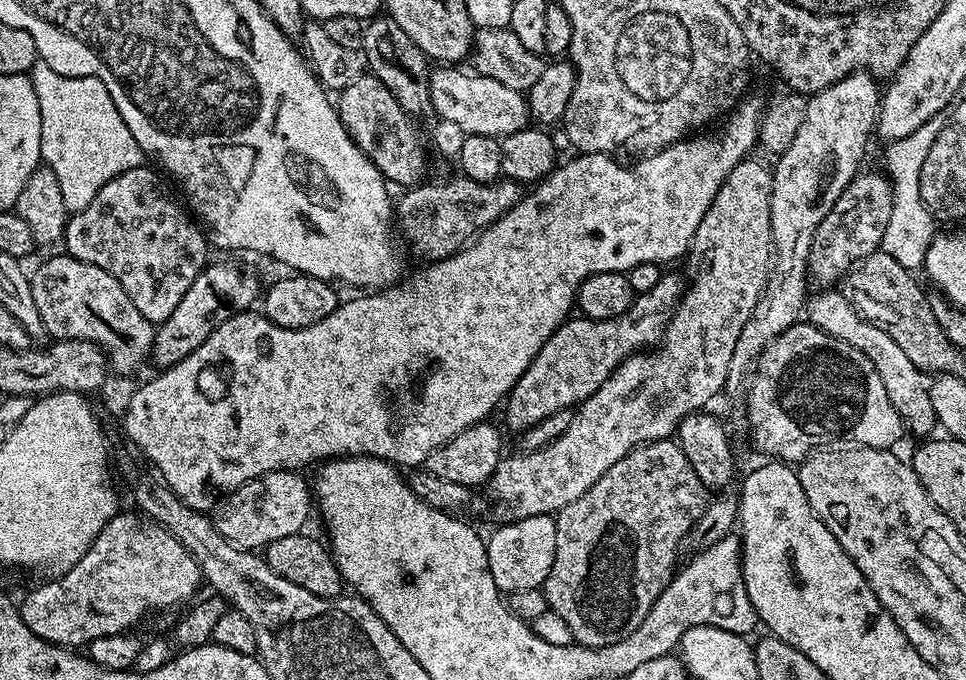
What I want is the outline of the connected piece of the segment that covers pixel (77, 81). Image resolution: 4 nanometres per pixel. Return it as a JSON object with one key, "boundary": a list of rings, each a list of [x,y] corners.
{"boundary":[[[43,62],[37,63],[36,67],[32,69],[30,79],[34,90],[38,94],[38,110],[42,118],[42,130],[40,131],[41,161],[52,171],[54,178],[58,180],[58,190],[62,190],[62,202],[68,208],[69,213],[81,212],[83,208],[90,206],[94,194],[98,194],[98,190],[102,190],[102,186],[106,186],[106,182],[110,182],[118,174],[122,174],[126,170],[134,170],[141,167],[145,163],[146,157],[138,146],[138,142],[134,142],[134,134],[130,134],[130,126],[126,126],[126,122],[122,122],[122,114],[118,114],[116,97],[110,94],[110,90],[101,80],[93,76],[63,76],[55,72],[50,65]]]}

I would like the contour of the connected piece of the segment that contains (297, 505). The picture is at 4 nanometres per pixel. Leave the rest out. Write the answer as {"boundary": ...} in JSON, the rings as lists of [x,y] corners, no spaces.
{"boundary":[[[268,470],[264,476],[228,493],[225,504],[215,509],[214,525],[218,534],[234,547],[247,550],[263,550],[278,538],[297,535],[308,520],[308,484],[296,475],[300,474],[292,470]]]}

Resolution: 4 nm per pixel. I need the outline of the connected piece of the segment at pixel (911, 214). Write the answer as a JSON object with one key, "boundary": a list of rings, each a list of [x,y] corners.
{"boundary":[[[937,118],[924,123],[904,139],[891,141],[885,148],[885,171],[890,175],[893,188],[892,214],[880,248],[890,254],[906,271],[919,271],[925,260],[926,250],[936,233],[936,219],[921,200],[921,168],[935,138],[944,129],[945,121]]]}

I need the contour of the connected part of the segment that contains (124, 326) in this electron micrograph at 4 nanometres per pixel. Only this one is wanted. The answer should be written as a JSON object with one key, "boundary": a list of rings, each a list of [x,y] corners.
{"boundary":[[[53,254],[43,261],[44,265],[35,273],[31,273],[30,279],[32,282],[32,293],[34,294],[34,306],[38,306],[38,314],[44,323],[45,333],[49,337],[56,340],[89,340],[90,343],[96,345],[97,348],[106,353],[108,360],[114,360],[116,364],[120,364],[120,360],[124,360],[124,368],[132,368],[132,364],[136,364],[136,360],[140,360],[140,356],[152,355],[152,343],[156,340],[156,328],[146,319],[138,310],[138,306],[134,306],[134,302],[130,302],[130,298],[126,294],[126,290],[117,280],[113,278],[106,270],[102,270],[98,266],[94,266],[90,262],[82,262],[78,258],[67,254]]]}

